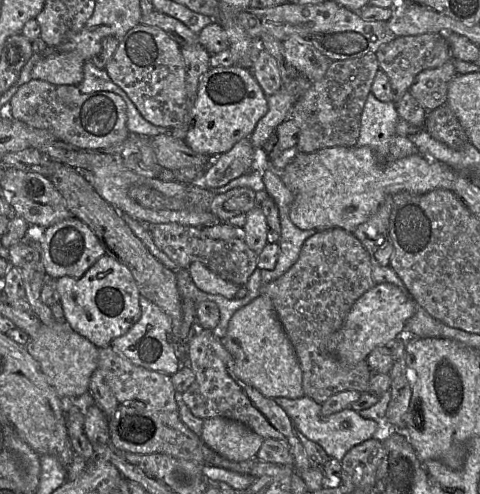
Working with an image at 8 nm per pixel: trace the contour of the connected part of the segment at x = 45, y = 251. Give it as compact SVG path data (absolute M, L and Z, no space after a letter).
M75 217L64 219L45 228L40 247L46 274L53 279L62 276L79 279L100 257L105 255L105 249L94 232Z

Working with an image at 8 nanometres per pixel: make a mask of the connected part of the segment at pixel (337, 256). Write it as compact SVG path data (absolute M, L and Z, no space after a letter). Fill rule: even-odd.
M330 228L318 231L309 237L302 246L297 262L281 277L261 287L261 294L266 294L271 298L278 318L295 349L302 370L304 395L321 405L338 392L356 390L364 393L369 391L371 369L367 360L362 360L355 365L345 364L326 350L325 339L342 327L356 300L375 285L371 255L363 244L354 233L342 228Z

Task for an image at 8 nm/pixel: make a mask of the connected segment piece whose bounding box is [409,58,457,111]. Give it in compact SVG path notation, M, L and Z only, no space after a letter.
M451 58L438 68L421 71L409 92L426 111L434 110L447 102L449 83L456 75Z

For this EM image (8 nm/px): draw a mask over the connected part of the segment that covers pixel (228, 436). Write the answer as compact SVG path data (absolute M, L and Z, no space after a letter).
M225 417L204 419L201 438L212 450L235 462L255 457L264 441L243 423Z

